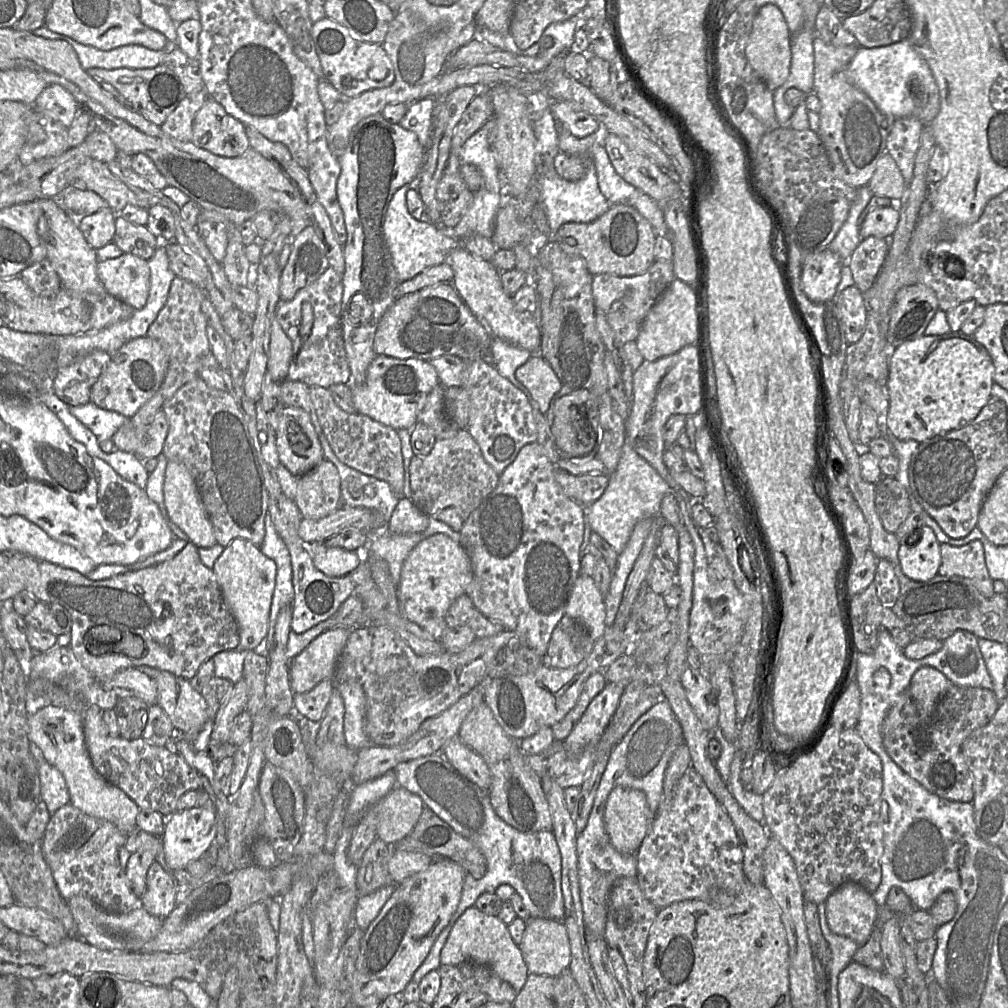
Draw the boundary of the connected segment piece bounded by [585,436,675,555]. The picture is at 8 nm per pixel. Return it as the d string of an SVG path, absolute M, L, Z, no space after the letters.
M626 436L621 458L616 471L609 477L609 485L603 495L589 507L585 507L586 518L591 531L601 538L620 555L625 549L635 525L660 513L660 505L666 494L675 491L658 472L641 457Z

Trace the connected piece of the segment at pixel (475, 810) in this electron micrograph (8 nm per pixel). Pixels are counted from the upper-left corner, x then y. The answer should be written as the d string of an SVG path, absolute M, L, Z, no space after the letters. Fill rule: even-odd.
M443 753L401 762L393 770L396 786L419 795L424 806L482 852L487 864L486 873L481 879L474 879L470 873L466 873L458 907L448 925L438 935L426 959L414 972L412 981L419 983L427 973L439 969L441 950L457 919L466 909L474 906L482 893L495 893L501 884L509 884L515 889L532 918L563 921L565 909L561 855L552 830L527 833L507 824L493 809L489 791L462 775Z

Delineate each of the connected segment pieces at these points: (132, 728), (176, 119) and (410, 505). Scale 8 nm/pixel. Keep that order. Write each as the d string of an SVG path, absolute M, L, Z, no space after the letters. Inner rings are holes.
M135 696L118 699L114 709L121 737L135 739L142 736L147 722L148 707L149 705Z
M205 87L196 93L187 94L167 117L161 126L161 130L176 140L192 141L194 117L209 97Z
M401 497L388 522L388 531L393 534L410 534L424 531L429 523L429 516L415 503Z

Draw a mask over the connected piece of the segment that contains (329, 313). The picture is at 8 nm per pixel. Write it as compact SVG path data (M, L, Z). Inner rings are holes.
M329 265L316 281L300 289L292 300L280 302L275 317L291 340L293 350L288 380L300 381L310 387L320 386L327 389L335 384L348 384L350 368L341 323L342 297L342 276ZM304 303L312 306L314 322L311 334L307 338L301 339L299 332L302 322L301 308Z

